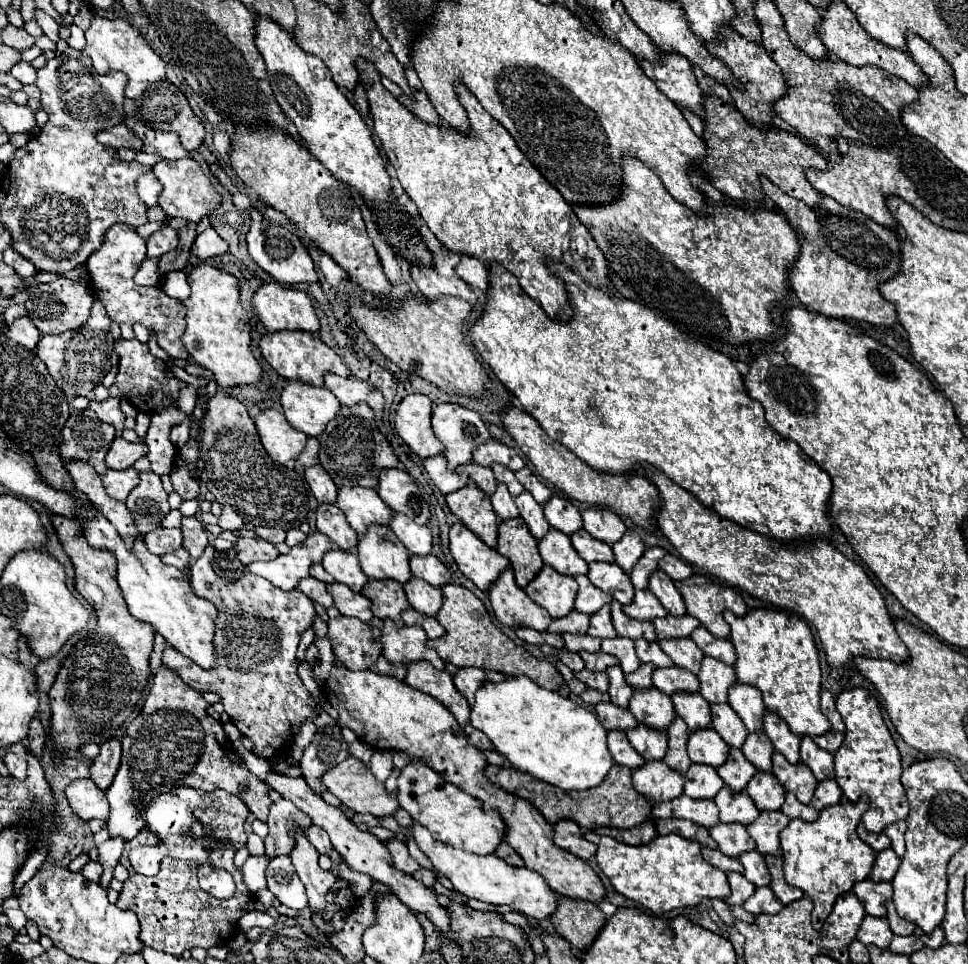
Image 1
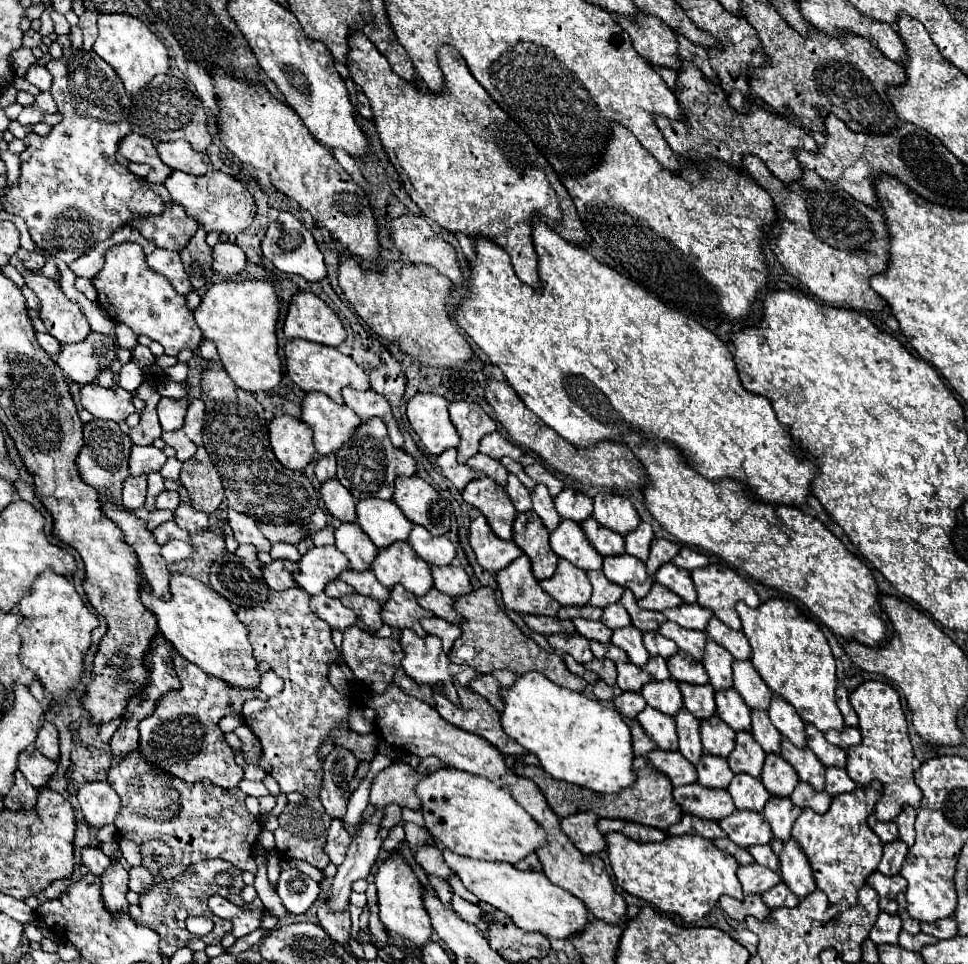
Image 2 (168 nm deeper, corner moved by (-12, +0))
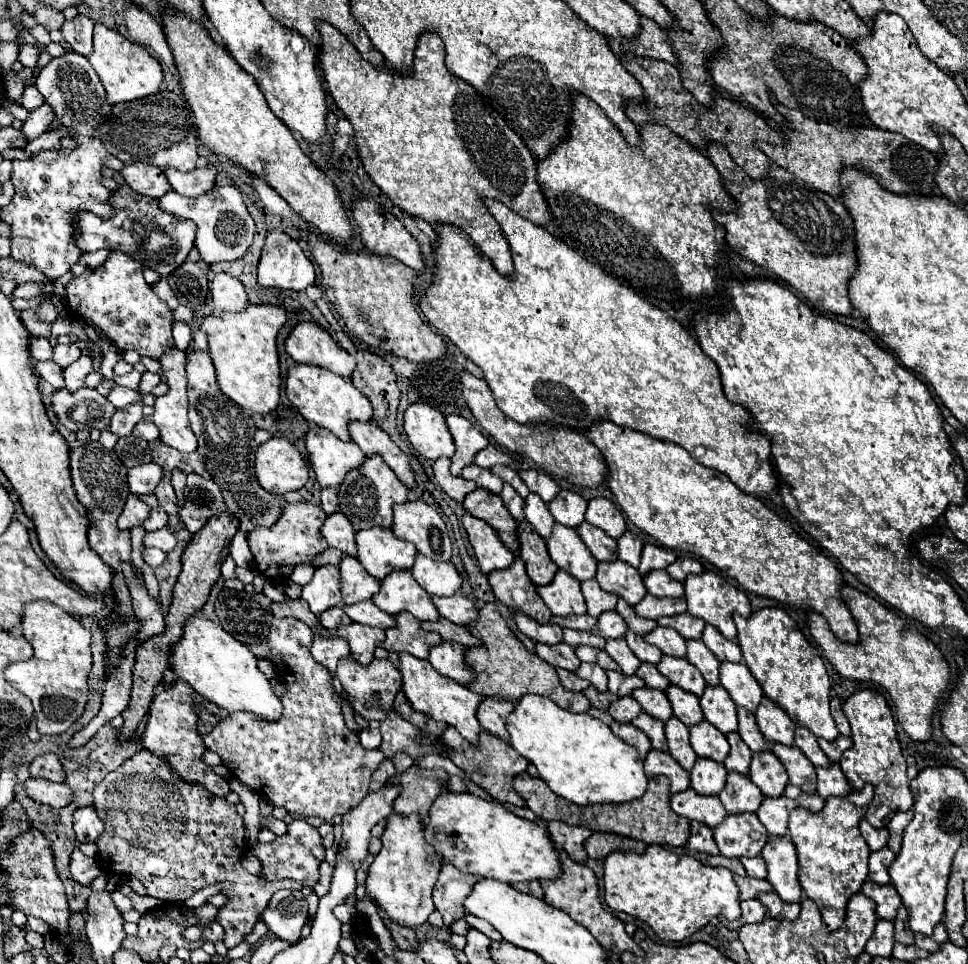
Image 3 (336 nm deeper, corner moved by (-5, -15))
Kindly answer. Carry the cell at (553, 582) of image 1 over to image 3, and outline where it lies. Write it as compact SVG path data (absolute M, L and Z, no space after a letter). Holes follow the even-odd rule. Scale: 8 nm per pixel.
M559 570L551 584L537 588L543 602L549 606L549 610L557 616L569 616L569 614L587 614L585 598L581 594L581 584L565 570Z

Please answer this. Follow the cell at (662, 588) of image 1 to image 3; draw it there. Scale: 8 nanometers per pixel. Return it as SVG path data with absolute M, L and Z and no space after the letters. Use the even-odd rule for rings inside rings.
M657 570L657 572L649 572L643 576L645 588L649 594L659 596L659 598L681 598L683 596L683 584L677 580L671 580L671 576L665 570Z

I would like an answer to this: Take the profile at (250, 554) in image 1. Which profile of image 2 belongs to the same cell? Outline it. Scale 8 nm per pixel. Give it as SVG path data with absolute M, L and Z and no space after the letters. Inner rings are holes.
M278 559L278 561L272 561L270 565L262 565L262 577L264 577L264 581L268 583L270 589L282 591L282 589L296 587L296 583L292 579L294 569L298 569L296 561Z

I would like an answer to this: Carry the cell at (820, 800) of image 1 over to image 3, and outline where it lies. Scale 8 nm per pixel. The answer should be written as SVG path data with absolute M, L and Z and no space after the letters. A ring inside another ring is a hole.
M837 762L815 768L815 770L817 770L817 794L819 796L829 798L829 796L847 796L849 794L851 786L847 784L847 778L841 772Z

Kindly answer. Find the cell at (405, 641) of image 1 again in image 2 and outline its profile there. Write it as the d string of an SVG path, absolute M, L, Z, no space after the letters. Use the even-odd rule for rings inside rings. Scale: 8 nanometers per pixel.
M402 629L402 637L400 637L400 645L404 649L404 659L402 659L402 667L404 671L414 677L414 681L418 683L426 683L426 685L444 685L444 693L452 699L452 703L458 705L456 699L456 689L452 687L452 681L458 681L460 685L468 685L470 679L474 679L478 673L474 669L470 669L470 665L456 665L452 663L446 653L442 651L442 641L438 641L436 635L426 635L426 637L418 637L412 629Z

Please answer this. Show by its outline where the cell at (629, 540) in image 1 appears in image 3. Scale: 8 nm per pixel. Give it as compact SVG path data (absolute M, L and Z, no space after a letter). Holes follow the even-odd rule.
M625 532L623 536L617 538L617 544L619 544L619 560L637 568L639 558L641 558L641 550L643 550L643 540L633 532Z

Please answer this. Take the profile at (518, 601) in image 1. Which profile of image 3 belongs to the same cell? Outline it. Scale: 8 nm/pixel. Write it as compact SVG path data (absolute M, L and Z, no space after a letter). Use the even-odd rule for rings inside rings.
M517 556L509 568L493 570L487 574L489 584L493 586L493 592L499 602L507 604L511 610L523 612L531 618L535 618L541 624L547 624L551 618L551 610L547 604L539 598L535 584L529 580L525 572L523 560Z

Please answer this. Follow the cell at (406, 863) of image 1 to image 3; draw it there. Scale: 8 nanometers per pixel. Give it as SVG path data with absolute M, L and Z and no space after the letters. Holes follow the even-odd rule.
M445 864L441 868L439 880L433 888L433 902L435 902L435 910L443 916L443 922L447 928L451 928L455 920L461 920L467 916L463 900L471 894L475 882L477 882L477 876L465 874L457 870L453 864Z

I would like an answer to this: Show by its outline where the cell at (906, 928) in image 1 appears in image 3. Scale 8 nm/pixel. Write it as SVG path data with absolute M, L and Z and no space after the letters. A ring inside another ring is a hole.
M905 906L899 908L897 918L895 918L895 940L903 942L903 944L913 944L913 932L909 928L909 918L907 918Z

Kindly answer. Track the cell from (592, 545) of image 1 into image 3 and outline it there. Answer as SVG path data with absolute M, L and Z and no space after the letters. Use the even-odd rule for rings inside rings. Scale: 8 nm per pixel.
M583 522L577 528L581 540L587 544L587 548L591 550L591 554L599 560L599 562L611 562L617 560L617 540L607 536L601 528L591 526L589 522Z

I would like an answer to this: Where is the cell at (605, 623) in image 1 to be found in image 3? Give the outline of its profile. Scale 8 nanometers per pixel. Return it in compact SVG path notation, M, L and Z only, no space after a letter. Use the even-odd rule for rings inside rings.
M611 610L599 616L599 622L595 624L593 630L603 638L623 638L627 632L627 624L615 610Z

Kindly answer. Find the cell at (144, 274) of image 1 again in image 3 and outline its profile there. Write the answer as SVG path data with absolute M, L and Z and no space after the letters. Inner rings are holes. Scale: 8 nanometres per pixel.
M159 280L155 286L153 286L153 290L157 292L157 296L173 310L173 308L177 308L177 300L175 300L175 294L171 292L171 288L169 288L169 284L165 282L165 280Z

